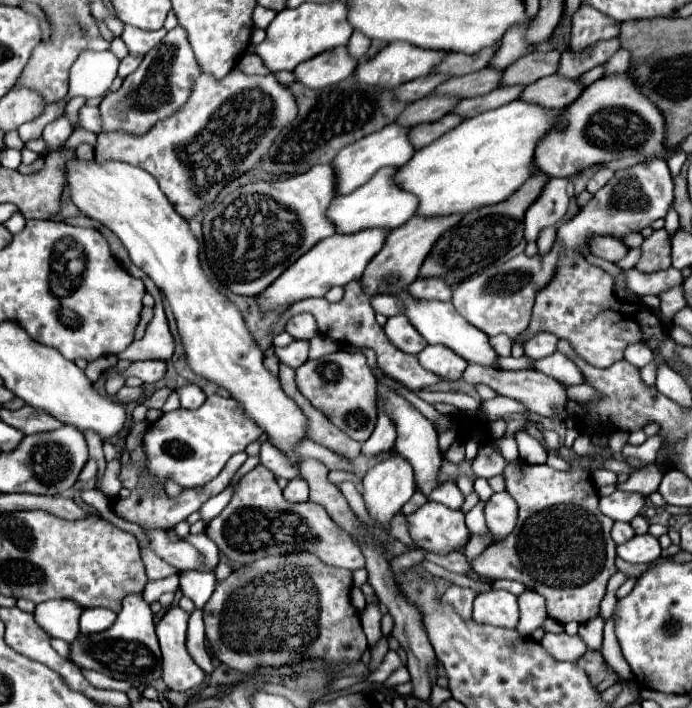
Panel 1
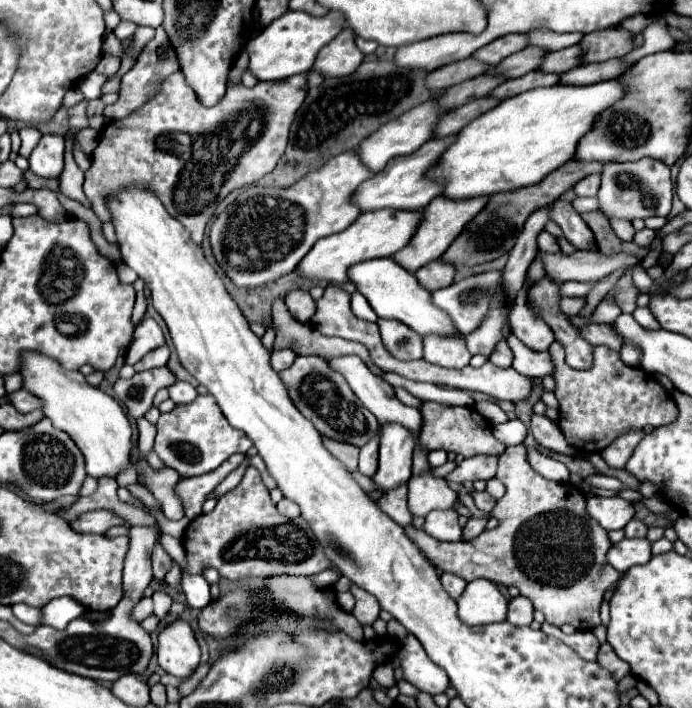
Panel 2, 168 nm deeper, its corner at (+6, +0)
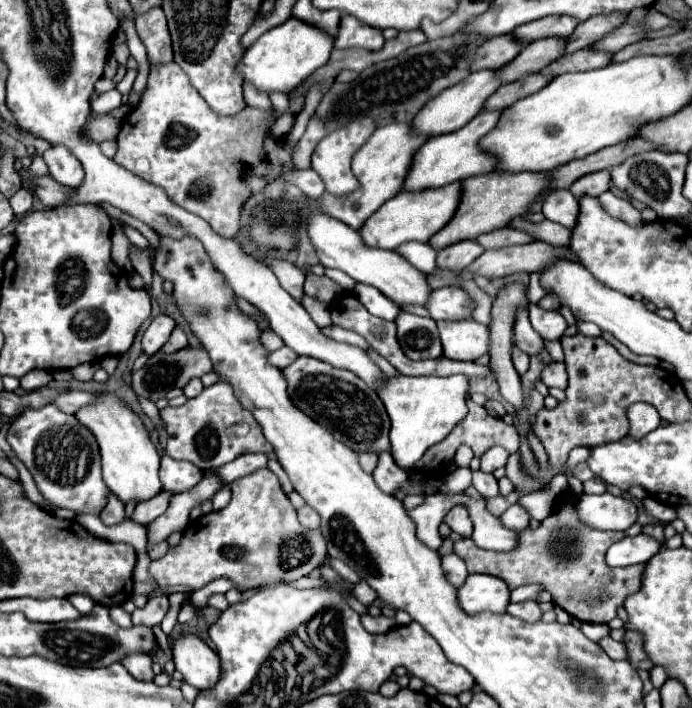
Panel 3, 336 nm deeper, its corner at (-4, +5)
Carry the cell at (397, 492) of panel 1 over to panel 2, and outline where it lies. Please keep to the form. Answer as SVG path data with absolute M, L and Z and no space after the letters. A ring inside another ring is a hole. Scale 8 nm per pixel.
M398 423L384 425L380 433L380 465L372 481L380 493L388 493L410 479L414 435Z

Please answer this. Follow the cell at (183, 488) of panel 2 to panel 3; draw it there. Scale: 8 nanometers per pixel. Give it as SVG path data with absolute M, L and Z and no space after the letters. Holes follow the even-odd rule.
M242 454L240 458L228 462L226 466L220 466L216 472L222 482L230 484L242 476L248 476L260 468L266 468L268 456L266 454Z

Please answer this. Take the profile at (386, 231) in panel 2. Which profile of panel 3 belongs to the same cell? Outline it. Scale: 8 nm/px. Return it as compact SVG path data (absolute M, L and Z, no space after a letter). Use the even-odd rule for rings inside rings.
M452 182L436 190L420 190L420 192L402 190L388 202L384 202L380 210L368 218L368 222L362 226L362 238L368 246L384 250L396 250L400 244L410 240L428 242L438 230L442 230L452 220L460 204L460 196L462 196L462 182Z

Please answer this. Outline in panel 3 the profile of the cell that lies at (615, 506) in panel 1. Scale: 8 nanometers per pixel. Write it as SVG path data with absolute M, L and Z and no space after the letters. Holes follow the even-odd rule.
M608 492L600 496L582 494L576 502L580 520L596 530L626 530L636 522L636 506L620 496Z

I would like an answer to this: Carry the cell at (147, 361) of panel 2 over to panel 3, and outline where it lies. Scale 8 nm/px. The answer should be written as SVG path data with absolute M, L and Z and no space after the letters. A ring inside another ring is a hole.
M174 328L174 332L172 332L172 336L170 336L170 340L164 344L164 352L176 352L176 350L182 350L184 346L186 346L188 342L186 342L186 334L184 334L184 330L182 328Z

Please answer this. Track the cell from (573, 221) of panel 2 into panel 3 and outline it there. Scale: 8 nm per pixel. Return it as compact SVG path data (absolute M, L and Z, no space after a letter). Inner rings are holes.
M550 190L542 202L542 214L550 222L572 228L578 218L578 200L570 190Z

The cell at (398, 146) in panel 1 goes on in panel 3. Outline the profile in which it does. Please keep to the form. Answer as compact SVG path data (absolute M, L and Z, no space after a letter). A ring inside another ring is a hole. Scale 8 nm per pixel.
M494 68L494 70L478 70L478 72L472 72L466 80L462 80L460 84L440 92L436 98L432 98L424 110L420 110L420 114L416 114L416 118L412 120L412 126L414 130L418 132L424 132L424 134L430 134L430 136L438 136L438 134L448 134L448 132L454 132L454 130L460 130L468 120L472 120L476 114L482 112L484 108L484 102L504 84L500 78L498 78L498 72L502 68Z

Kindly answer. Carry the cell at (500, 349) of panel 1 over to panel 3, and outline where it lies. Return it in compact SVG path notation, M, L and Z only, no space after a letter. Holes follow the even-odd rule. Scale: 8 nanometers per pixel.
M512 348L512 362L520 376L528 370L528 354L524 354L520 348Z

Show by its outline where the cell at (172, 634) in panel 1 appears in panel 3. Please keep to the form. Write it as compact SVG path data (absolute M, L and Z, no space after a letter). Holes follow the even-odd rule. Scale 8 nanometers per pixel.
M196 634L180 636L172 646L176 670L198 690L208 690L220 680L218 654L208 648Z

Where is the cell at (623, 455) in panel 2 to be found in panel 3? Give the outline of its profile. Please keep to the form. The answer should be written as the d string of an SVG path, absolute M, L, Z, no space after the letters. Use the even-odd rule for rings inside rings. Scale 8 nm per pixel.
M636 402L628 408L628 418L630 418L632 438L642 438L660 426L658 410L654 406L648 406L642 402Z

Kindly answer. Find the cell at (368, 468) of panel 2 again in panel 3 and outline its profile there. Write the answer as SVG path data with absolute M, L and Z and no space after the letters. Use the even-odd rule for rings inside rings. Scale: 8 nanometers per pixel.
M380 452L378 456L380 456L380 460L378 460L378 466L376 466L372 476L382 492L394 494L408 480L408 474L404 470L400 470L396 466L396 462L392 462L390 452Z

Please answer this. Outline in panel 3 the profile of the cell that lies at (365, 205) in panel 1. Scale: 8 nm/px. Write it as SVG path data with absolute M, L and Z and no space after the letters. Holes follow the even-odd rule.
M484 110L476 118L472 118L464 128L440 136L432 136L414 156L412 170L404 182L404 190L426 190L426 188L440 188L456 180L464 180L476 174L492 172L498 166L498 158L494 154L488 154L480 148L480 140L496 128L500 114L504 110Z

